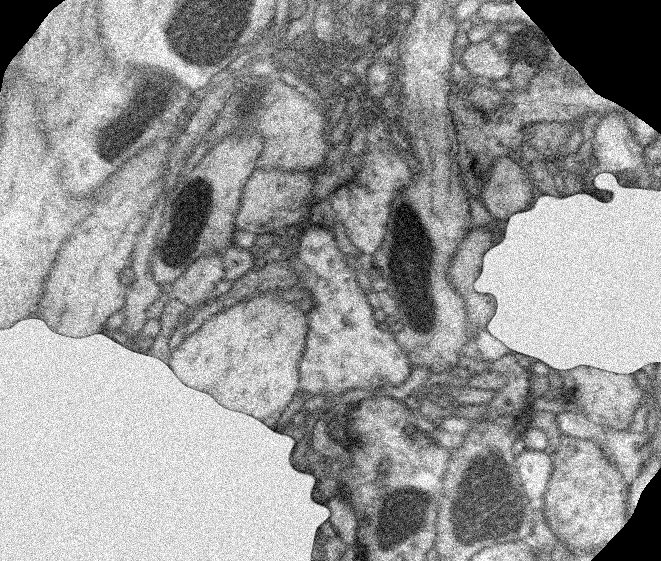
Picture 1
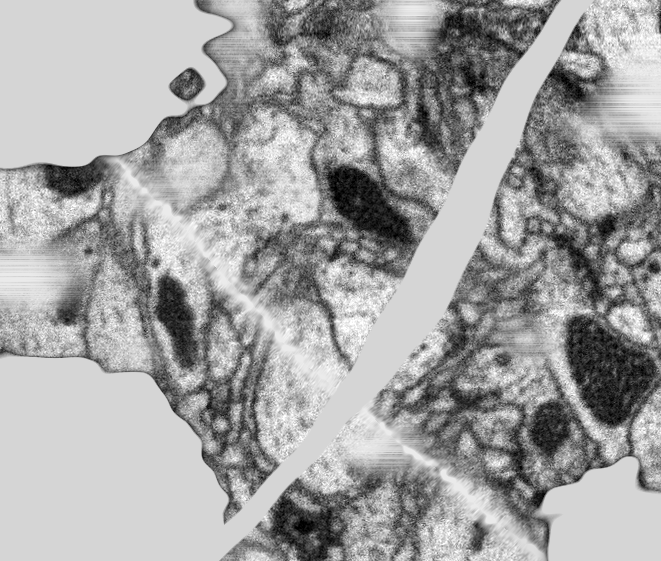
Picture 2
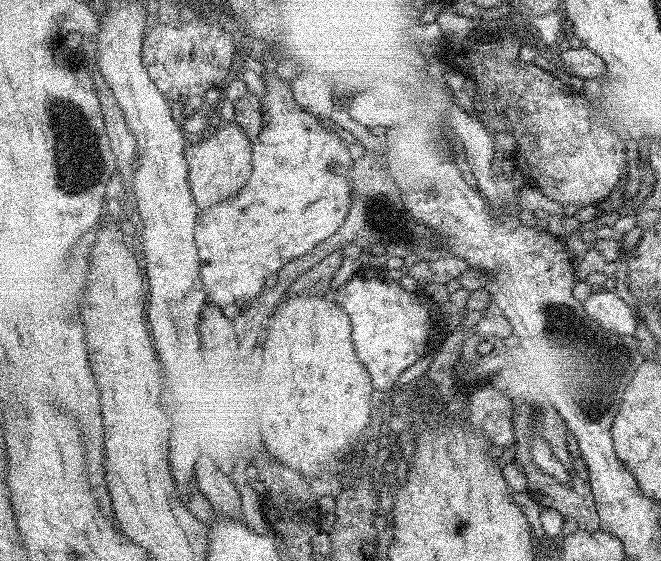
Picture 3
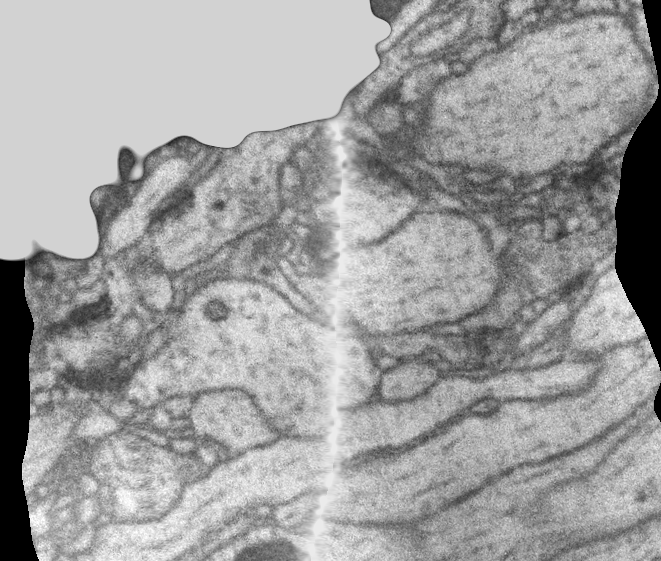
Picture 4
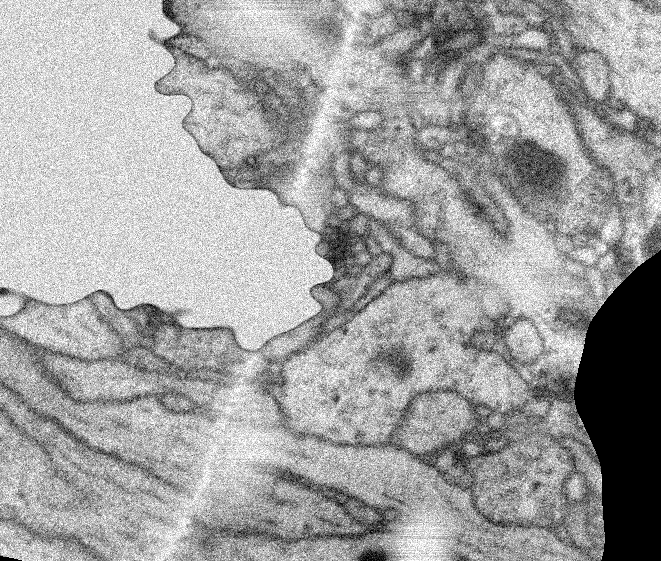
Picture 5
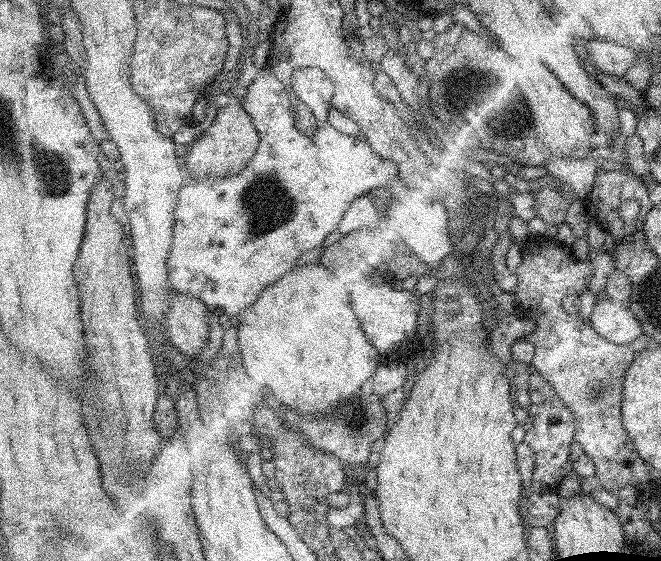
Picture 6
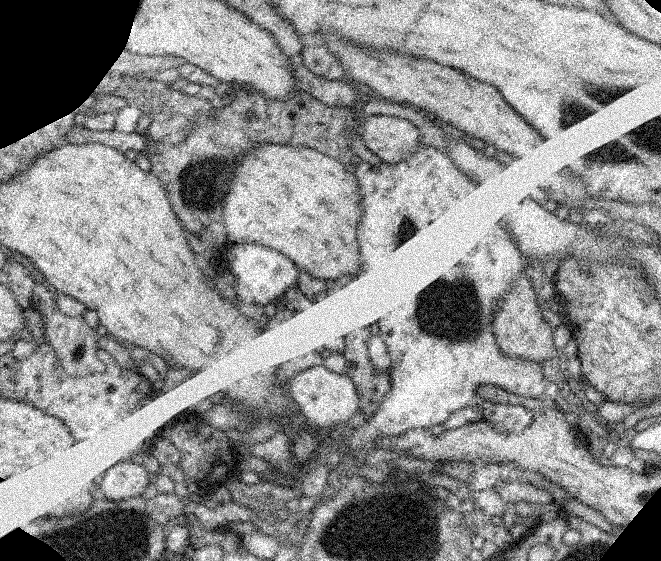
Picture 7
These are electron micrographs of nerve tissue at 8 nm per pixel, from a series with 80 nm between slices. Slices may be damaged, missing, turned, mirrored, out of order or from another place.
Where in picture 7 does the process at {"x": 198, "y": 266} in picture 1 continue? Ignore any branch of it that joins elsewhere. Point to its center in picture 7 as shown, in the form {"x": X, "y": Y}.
{"x": 392, "y": 140}

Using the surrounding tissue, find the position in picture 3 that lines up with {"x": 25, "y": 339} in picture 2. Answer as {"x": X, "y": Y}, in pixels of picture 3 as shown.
{"x": 30, "y": 342}

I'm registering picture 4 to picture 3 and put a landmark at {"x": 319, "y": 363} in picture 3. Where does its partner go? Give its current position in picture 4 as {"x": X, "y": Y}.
{"x": 414, "y": 267}

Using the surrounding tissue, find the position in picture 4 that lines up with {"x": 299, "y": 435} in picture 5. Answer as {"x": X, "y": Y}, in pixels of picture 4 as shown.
{"x": 354, "y": 418}

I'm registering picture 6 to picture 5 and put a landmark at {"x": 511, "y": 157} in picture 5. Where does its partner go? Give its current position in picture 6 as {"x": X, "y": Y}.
{"x": 504, "y": 120}

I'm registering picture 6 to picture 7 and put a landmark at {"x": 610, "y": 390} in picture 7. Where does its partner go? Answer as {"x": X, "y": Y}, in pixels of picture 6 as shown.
{"x": 223, "y": 33}

